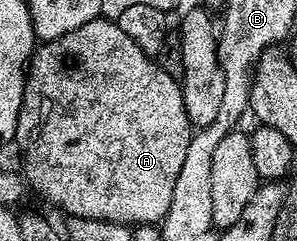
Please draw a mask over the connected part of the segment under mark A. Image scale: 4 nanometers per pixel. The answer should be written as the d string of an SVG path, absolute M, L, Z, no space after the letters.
M98 17L87 21L79 29L67 33L58 39L42 42L33 52L29 61L25 77L25 92L17 118L16 146L21 146L21 159L25 162L25 175L29 183L45 199L50 199L57 207L62 207L69 217L83 217L84 219L98 219L108 223L138 223L160 224L171 206L174 196L175 183L179 178L179 171L186 160L187 147L191 136L191 124L187 117L187 109L183 105L181 83L172 79L164 72L156 58L143 53L123 29L112 19Z

